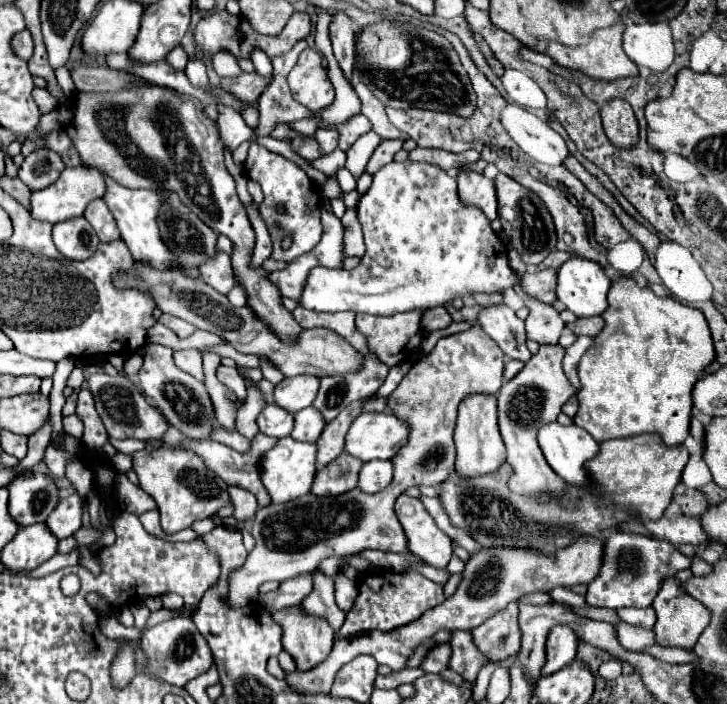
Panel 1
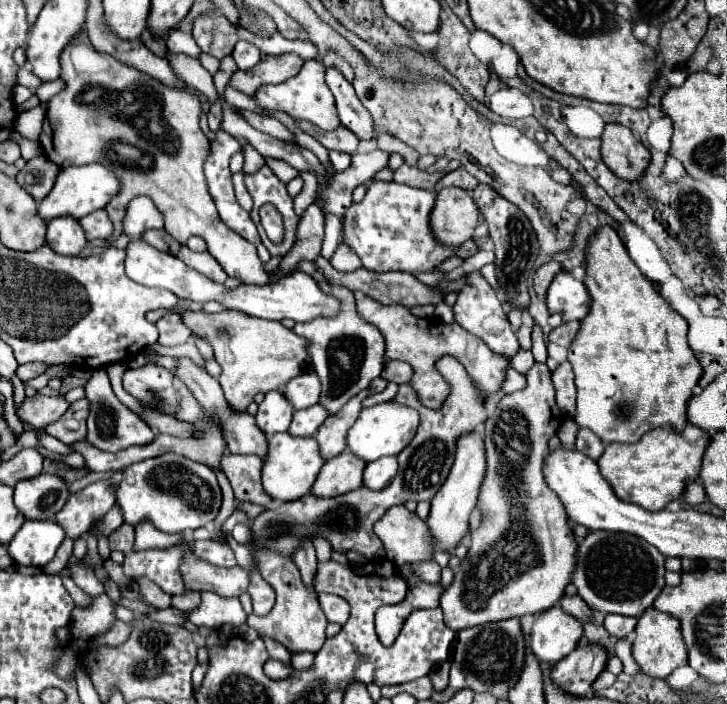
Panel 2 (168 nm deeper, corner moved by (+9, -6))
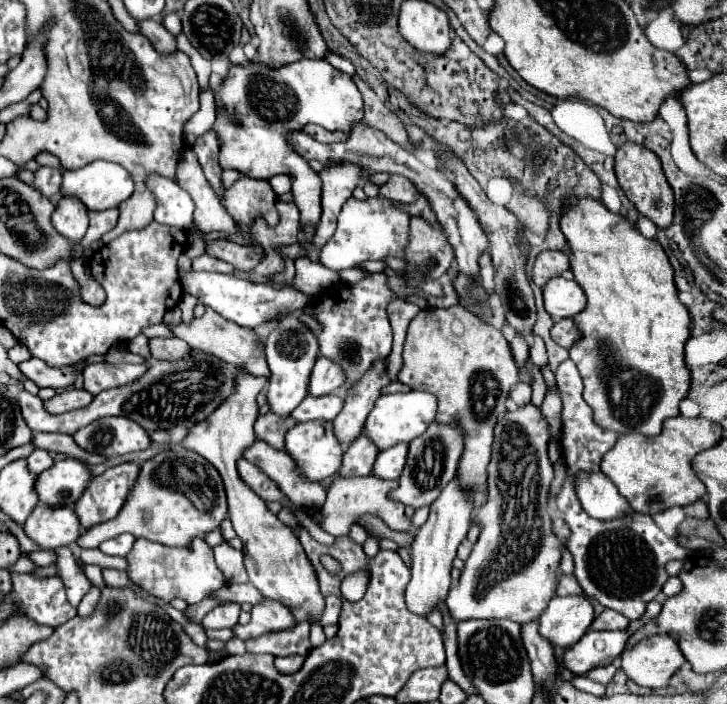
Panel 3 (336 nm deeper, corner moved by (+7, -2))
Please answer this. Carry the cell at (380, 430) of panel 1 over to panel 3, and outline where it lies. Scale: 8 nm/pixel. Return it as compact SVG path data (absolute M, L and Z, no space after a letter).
M412 389L408 393L394 393L394 395L382 395L372 413L366 419L364 425L364 433L376 443L378 449L388 449L400 441L410 443L412 439L416 439L418 435L422 435L426 431L426 427L434 421L436 417L436 395L430 395L428 391L418 391Z

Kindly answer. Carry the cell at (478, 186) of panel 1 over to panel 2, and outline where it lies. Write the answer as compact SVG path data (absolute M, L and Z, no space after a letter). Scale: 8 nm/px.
M444 187L438 191L430 225L438 241L456 247L472 239L478 227L478 217L480 211L470 191L460 187Z

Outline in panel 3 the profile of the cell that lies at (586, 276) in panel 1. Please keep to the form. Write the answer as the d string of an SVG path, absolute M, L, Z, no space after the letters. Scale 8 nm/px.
M554 277L544 287L544 309L552 317L574 317L586 307L586 295L576 281Z

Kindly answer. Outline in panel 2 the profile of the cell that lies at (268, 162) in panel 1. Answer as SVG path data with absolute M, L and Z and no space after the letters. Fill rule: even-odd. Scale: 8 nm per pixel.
M262 165L256 173L248 173L246 175L246 189L250 191L252 199L254 199L254 209L252 209L252 219L258 227L258 233L262 237L262 243L266 245L266 249L270 251L270 255L278 255L278 257L284 257L288 255L288 251L294 247L296 243L296 227L300 223L300 217L294 213L294 207L292 207L292 197L288 195L286 191L286 183L282 183L274 171L268 167L268 165ZM264 203L272 203L282 215L284 215L284 227L286 227L286 235L284 235L284 241L280 245L274 245L262 225L260 225L260 219L258 219L258 209L264 205Z

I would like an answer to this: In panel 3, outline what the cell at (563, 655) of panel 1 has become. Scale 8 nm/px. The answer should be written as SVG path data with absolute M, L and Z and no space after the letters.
M586 595L554 597L540 615L540 635L560 647L574 645L590 627L594 607Z

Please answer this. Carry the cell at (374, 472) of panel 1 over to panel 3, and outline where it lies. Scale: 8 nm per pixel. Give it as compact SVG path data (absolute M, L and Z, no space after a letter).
M398 443L390 451L380 451L374 463L374 475L380 479L398 479L402 475L408 455L408 443Z

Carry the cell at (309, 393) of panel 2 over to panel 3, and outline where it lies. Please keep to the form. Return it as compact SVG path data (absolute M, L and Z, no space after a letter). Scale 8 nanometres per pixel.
M318 357L310 377L310 395L320 397L334 393L336 389L342 387L342 383L346 383L346 377L342 375L342 367L338 367L338 363L334 363L332 359Z

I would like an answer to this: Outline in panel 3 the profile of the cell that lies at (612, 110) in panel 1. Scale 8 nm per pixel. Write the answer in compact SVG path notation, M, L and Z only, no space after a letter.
M624 143L616 151L616 177L626 193L626 197L634 203L634 207L648 217L658 229L666 229L672 223L672 211L674 211L674 193L670 183L666 181L666 175L662 171L660 159L650 153L650 149L636 145L636 143Z

